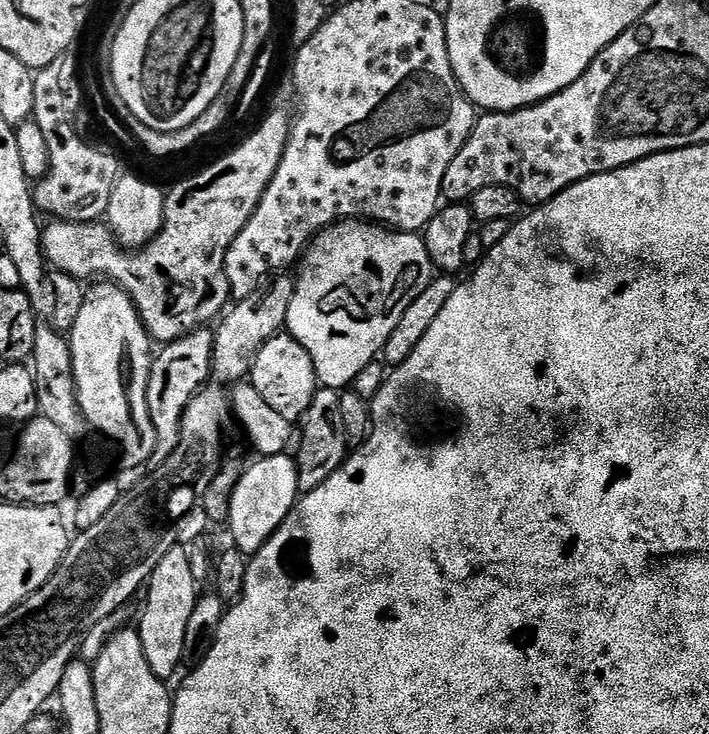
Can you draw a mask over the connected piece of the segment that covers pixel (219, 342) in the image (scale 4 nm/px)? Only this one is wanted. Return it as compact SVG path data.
M273 274L261 280L254 291L246 294L246 298L235 301L219 317L212 338L212 376L215 379L243 381L249 375L257 350L287 325L296 285L291 275L284 275L288 274Z

